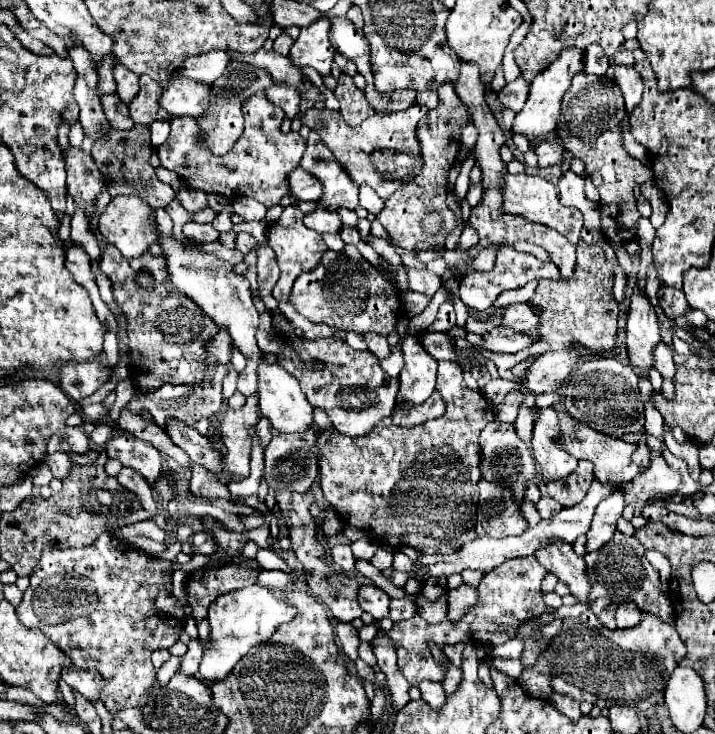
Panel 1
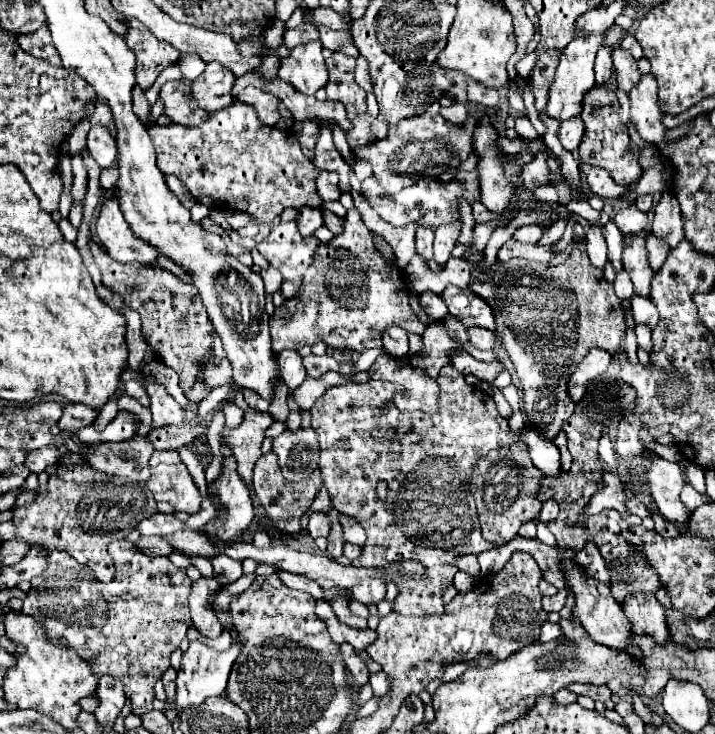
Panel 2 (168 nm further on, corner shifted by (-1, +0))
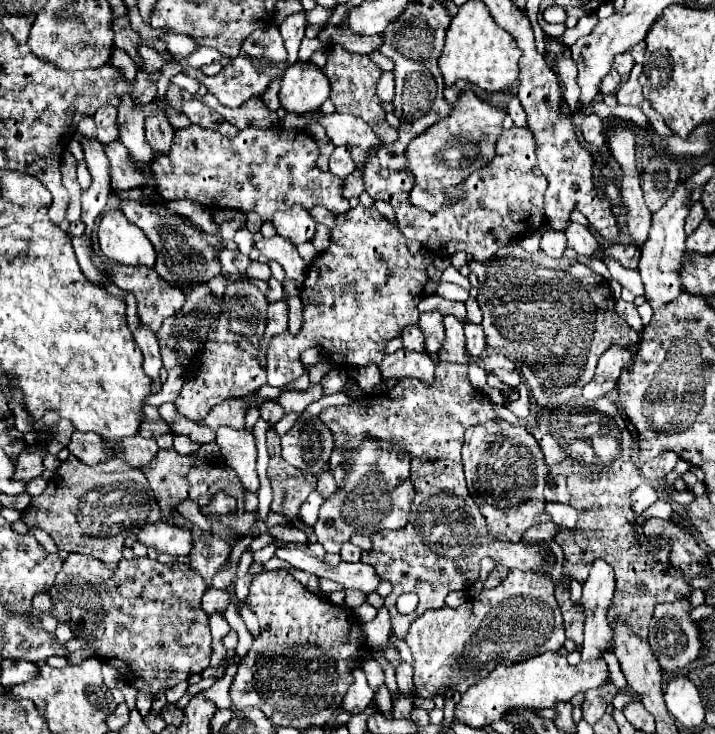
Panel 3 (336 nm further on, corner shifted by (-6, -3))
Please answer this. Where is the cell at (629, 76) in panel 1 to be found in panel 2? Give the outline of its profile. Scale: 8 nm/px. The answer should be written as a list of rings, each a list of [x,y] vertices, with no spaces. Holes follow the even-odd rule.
[[[614,47],[612,61],[614,61],[614,75],[618,79],[618,87],[622,91],[630,93],[630,89],[634,89],[634,85],[638,85],[638,81],[640,81],[640,73],[636,69],[636,59],[628,51]]]

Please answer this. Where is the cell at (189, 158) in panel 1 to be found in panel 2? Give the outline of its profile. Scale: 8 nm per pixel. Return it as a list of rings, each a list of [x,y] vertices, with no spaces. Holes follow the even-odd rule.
[[[230,105],[220,109],[218,113],[212,113],[210,121],[202,123],[200,127],[184,127],[178,123],[168,127],[154,125],[148,129],[148,133],[156,147],[158,169],[164,175],[176,175],[188,187],[192,197],[210,209],[244,211],[256,217],[258,223],[268,225],[280,217],[286,207],[298,209],[308,205],[312,209],[320,209],[324,203],[316,191],[316,179],[322,171],[304,157],[298,139],[289,131],[262,125],[250,105]]]

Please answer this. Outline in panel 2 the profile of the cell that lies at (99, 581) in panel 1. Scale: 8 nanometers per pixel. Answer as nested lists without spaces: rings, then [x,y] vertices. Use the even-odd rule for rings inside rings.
[[[114,541],[110,545],[110,557],[116,565],[116,575],[110,583],[100,583],[94,579],[94,573],[78,563],[74,557],[64,551],[50,551],[50,565],[42,573],[42,577],[32,579],[32,589],[24,599],[22,613],[32,615],[36,621],[44,623],[46,619],[58,619],[64,611],[70,609],[70,649],[74,649],[82,659],[92,661],[94,675],[110,675],[122,681],[124,693],[132,699],[132,713],[144,715],[152,711],[154,701],[154,683],[164,675],[170,667],[170,655],[176,651],[186,637],[186,631],[194,625],[188,611],[188,595],[192,587],[192,579],[186,575],[186,569],[178,569],[172,565],[168,557],[150,557],[144,555],[130,541]],[[42,583],[70,583],[70,593],[46,589]]]

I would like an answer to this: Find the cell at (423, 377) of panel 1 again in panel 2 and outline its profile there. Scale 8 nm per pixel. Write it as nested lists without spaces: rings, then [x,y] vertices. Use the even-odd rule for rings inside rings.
[[[444,319],[428,325],[422,339],[424,339],[424,351],[418,355],[412,355],[410,361],[414,361],[414,365],[422,365],[422,369],[426,369],[432,379],[436,379],[440,369],[452,361],[450,357],[456,351],[466,351],[477,360],[498,361],[493,351],[474,349],[468,341],[460,341],[448,335],[444,327]]]

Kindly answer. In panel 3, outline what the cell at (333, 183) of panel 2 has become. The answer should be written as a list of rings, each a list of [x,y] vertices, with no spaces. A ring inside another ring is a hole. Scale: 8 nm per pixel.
[[[359,170],[351,172],[347,178],[345,178],[345,184],[343,184],[343,198],[353,198],[353,196],[359,196],[363,192],[363,174]]]

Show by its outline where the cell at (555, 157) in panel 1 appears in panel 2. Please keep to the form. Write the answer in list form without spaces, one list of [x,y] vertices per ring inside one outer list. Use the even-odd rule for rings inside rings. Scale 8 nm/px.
[[[580,117],[562,121],[562,125],[560,125],[560,141],[562,141],[564,149],[568,149],[568,151],[578,149],[580,141],[582,141],[582,135],[584,135],[584,121]]]

